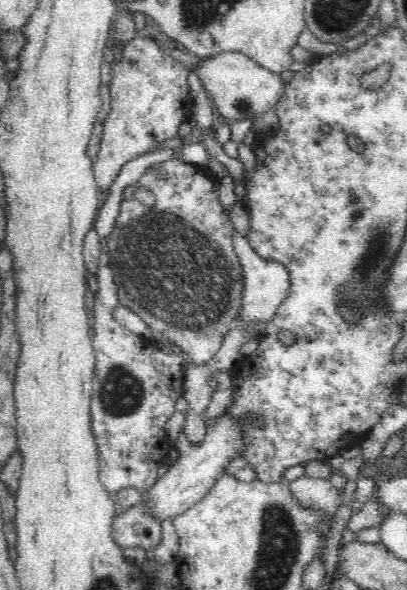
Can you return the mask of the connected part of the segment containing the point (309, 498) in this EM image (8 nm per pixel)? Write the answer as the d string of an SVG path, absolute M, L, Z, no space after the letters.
M303 475L289 482L289 489L295 500L307 509L321 510L329 518L329 524L334 522L335 509L343 501L339 495L338 488L335 488L329 479L314 478Z

